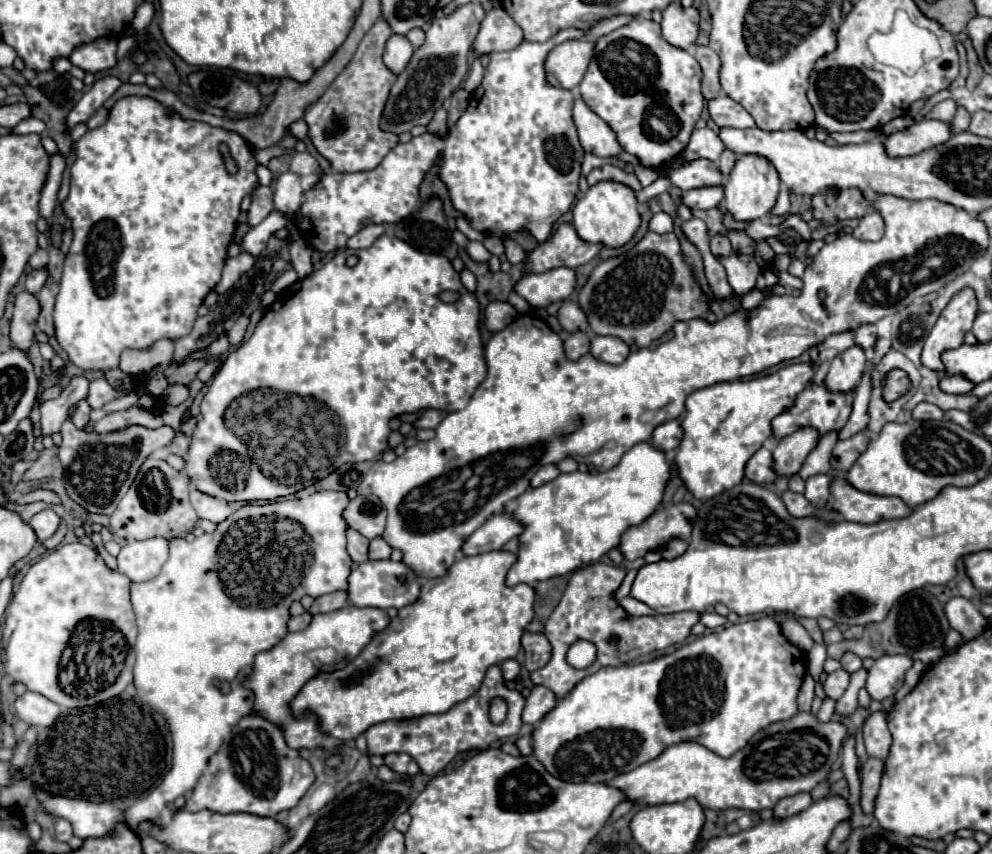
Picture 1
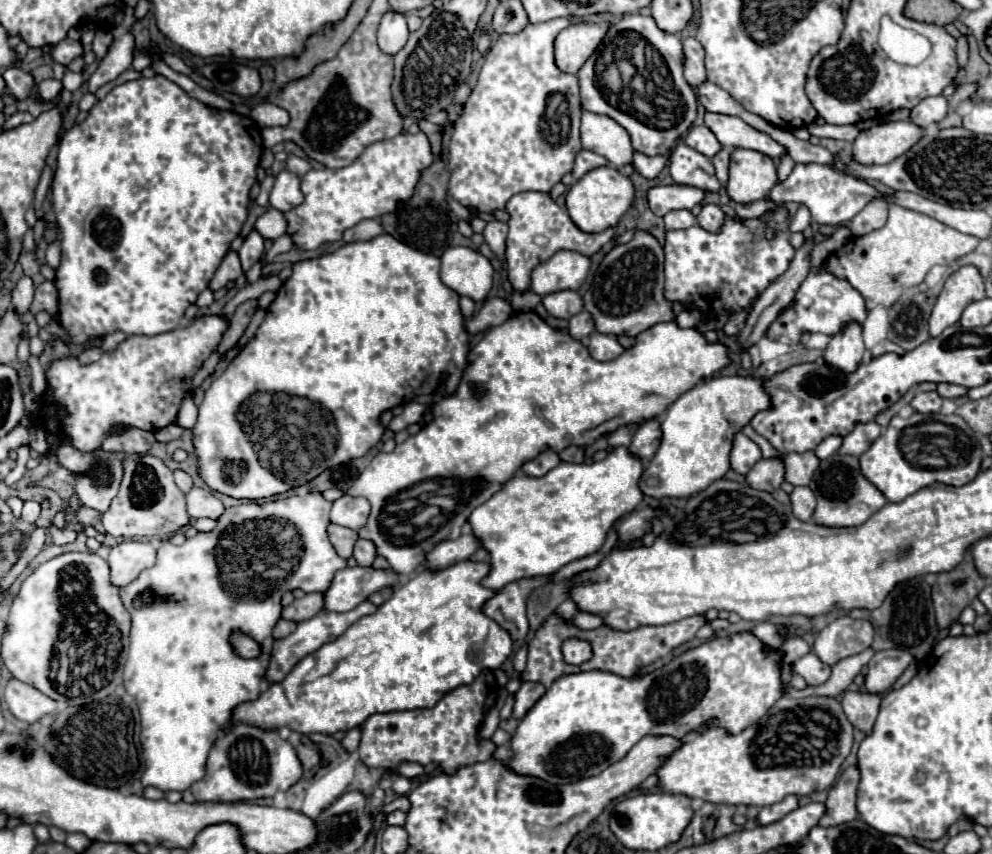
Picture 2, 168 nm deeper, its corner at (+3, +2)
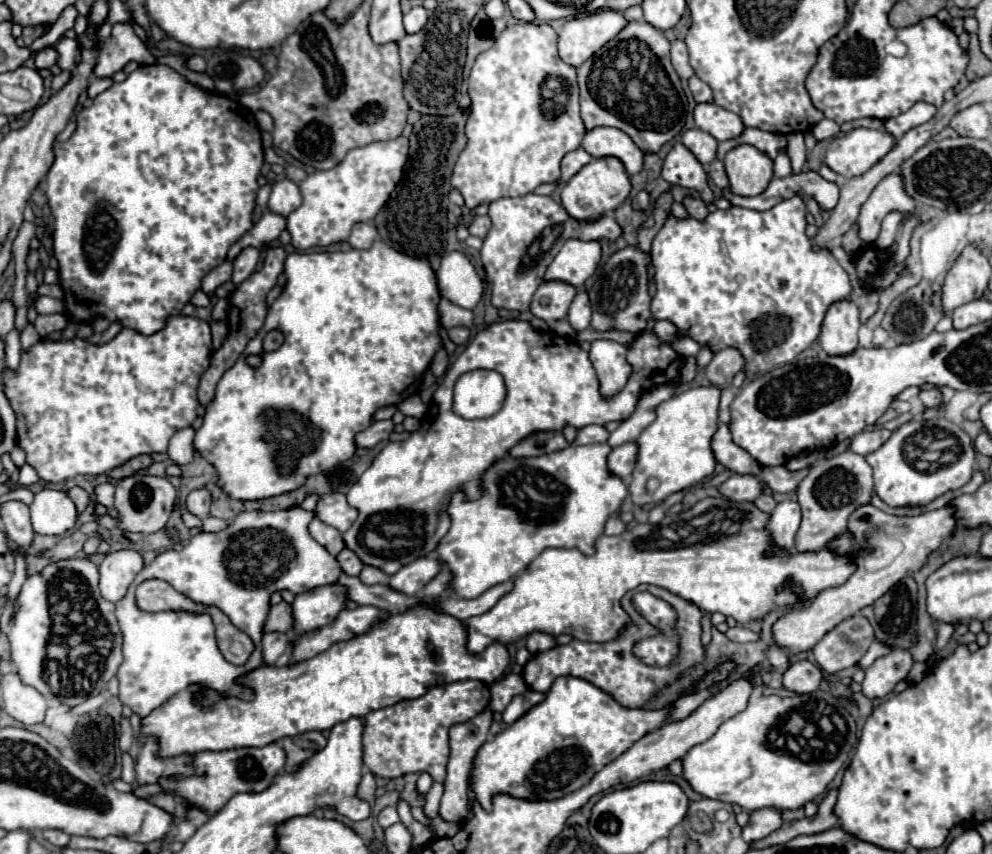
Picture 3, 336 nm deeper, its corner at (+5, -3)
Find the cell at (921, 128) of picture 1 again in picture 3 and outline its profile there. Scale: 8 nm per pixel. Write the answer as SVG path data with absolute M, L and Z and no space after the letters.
M857 128L831 140L825 162L845 178L861 176L883 160L885 154L895 148L895 144L897 140L887 130Z

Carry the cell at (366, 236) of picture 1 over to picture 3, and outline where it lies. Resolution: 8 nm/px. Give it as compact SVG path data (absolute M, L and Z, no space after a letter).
M365 222L365 224L355 224L353 226L351 236L349 236L347 242L353 248L371 248L375 238L377 238L377 228L371 222Z

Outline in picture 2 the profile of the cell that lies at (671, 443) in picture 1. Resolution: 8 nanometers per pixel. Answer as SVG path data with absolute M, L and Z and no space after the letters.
M643 421L633 433L629 453L639 457L643 465L649 463L649 459L653 459L653 451L657 451L657 439L661 439L661 431L657 431L657 427L657 421Z

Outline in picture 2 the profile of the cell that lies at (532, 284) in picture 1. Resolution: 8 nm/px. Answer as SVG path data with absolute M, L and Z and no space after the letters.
M557 251L549 261L535 267L531 275L531 291L537 295L549 295L563 289L579 289L589 273L591 257L577 251Z

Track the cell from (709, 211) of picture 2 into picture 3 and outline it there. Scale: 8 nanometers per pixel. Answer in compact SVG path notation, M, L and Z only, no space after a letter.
M685 198L685 200L683 200L683 206L687 208L689 216L695 218L695 220L705 220L707 214L709 214L707 204L705 204L703 200L699 200L699 198Z

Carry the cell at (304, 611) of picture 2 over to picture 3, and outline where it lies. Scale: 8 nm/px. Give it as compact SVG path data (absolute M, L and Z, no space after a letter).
M281 602L277 606L271 606L267 622L265 622L265 632L291 632L293 630L293 612L291 604Z

